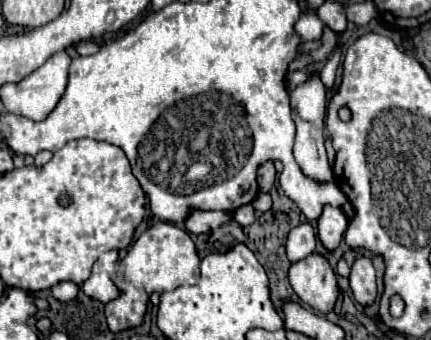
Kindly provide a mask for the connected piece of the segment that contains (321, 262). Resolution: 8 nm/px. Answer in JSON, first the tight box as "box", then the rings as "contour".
{"box":[288,253,340,315],"contour":[[[312,253],[310,257],[292,263],[288,281],[294,293],[312,309],[324,315],[334,309],[340,289],[336,273],[322,253]]]}

